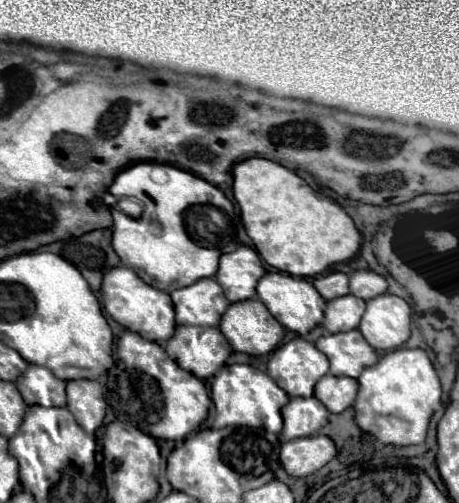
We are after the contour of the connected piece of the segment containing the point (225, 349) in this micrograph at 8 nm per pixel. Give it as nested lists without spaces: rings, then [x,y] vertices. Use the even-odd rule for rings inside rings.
[[[177,326],[165,350],[183,370],[201,380],[211,378],[231,354],[231,346],[219,328],[203,326]]]

